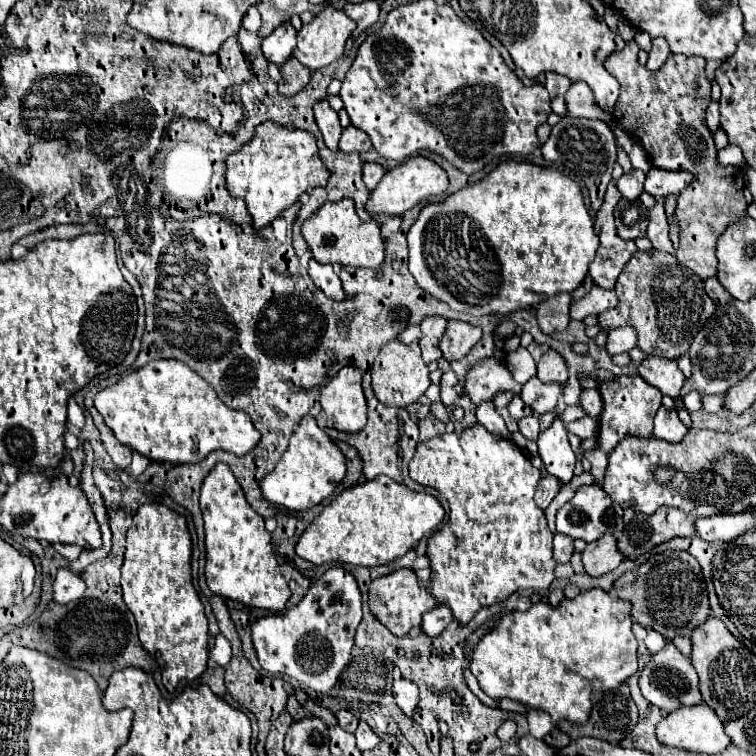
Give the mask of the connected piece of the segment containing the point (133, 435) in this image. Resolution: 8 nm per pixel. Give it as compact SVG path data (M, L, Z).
M154 360L96 394L94 406L120 444L156 462L198 462L212 450L248 454L260 440L250 416L226 408L194 370L176 360Z

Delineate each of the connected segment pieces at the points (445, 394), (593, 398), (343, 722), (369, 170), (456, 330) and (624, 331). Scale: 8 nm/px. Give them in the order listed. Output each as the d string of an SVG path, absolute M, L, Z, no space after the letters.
M452 370L444 372L442 380L440 380L440 402L444 406L450 406L450 404L454 404L458 394L460 394L460 384L458 384L456 374Z
M586 388L580 396L580 408L590 414L592 418L598 418L600 412L602 412L602 398L600 398L600 392L598 388Z
M340 710L340 712L336 712L336 718L338 718L338 726L344 728L346 732L354 732L356 726L358 726L358 718L356 718L350 710Z
M364 164L364 170L362 170L362 180L366 184L368 190L374 190L376 184L380 182L380 178L384 176L384 168L380 164Z
M448 320L446 332L440 338L440 350L442 356L452 362L468 354L468 350L482 338L482 330L476 326L470 326L468 322L460 320Z
M616 328L616 330L608 330L606 334L608 334L608 342L604 348L608 354L622 354L636 346L634 328Z

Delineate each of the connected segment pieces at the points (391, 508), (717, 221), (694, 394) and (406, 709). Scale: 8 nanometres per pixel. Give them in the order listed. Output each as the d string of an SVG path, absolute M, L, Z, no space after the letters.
M376 476L338 494L304 530L296 544L296 554L314 566L326 562L380 566L412 550L420 538L434 532L442 518L444 508L432 494L408 490L388 476Z
M630 40L620 52L614 52L606 60L606 70L616 76L620 82L620 98L614 106L616 122L632 136L648 152L652 166L662 170L690 170L694 174L694 182L680 194L675 214L680 220L680 246L676 250L676 258L682 266L694 270L702 280L716 276L716 240L730 226L746 218L746 200L744 200L744 172L734 166L720 166L716 162L716 146L712 132L706 126L706 108L710 104L710 82L704 76L706 60L692 56L686 58L682 54L672 54L666 64L652 72L638 62L638 44Z
M690 391L684 398L683 402L685 409L687 408L688 412L699 410L702 408L702 397L701 394L697 391Z
M394 680L392 684L392 696L398 704L398 708L406 714L406 716L412 716L412 712L416 710L418 706L418 686L410 680Z

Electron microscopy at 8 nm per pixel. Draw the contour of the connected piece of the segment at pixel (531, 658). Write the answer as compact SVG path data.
M596 588L580 592L574 600L562 600L558 608L546 602L538 602L526 612L504 614L498 630L486 634L472 652L470 672L478 678L480 688L490 698L510 698L534 710L550 714L552 722L568 720L572 724L584 724L590 718L592 706L602 698L606 690L618 688L636 670L636 638L632 634L630 602L610 598L608 592Z

